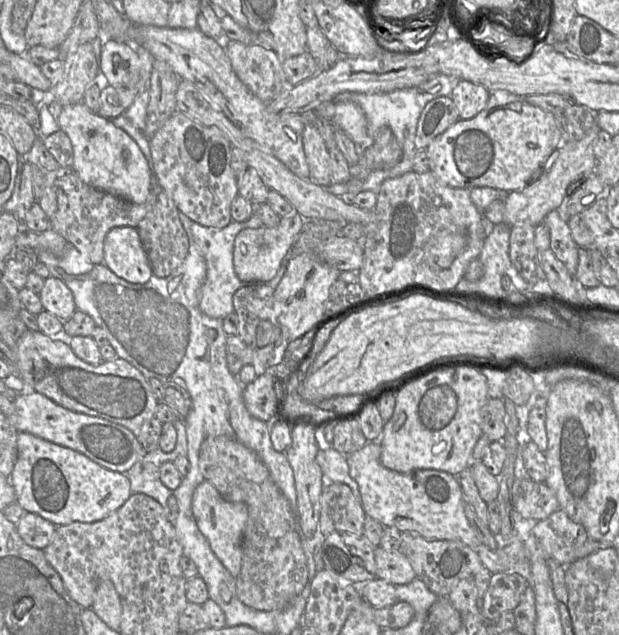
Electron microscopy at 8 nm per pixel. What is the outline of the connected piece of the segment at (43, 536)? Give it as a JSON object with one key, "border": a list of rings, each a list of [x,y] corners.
{"border":[[[25,513],[16,529],[26,544],[37,549],[46,548],[53,540],[56,525],[34,513]]]}

